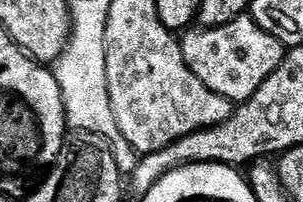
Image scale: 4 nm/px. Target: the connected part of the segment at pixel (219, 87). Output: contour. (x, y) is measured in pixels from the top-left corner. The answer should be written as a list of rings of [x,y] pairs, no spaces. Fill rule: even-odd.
[[[250,16],[235,18],[230,20],[230,24],[221,26],[189,29],[179,39],[179,43],[190,72],[194,72],[194,76],[198,76],[198,80],[202,80],[202,84],[206,84],[210,92],[218,92],[218,96],[228,98],[233,104],[246,102],[250,96],[254,96],[254,92],[258,92],[264,81],[282,65],[286,53],[286,47],[274,40],[270,32],[262,32],[262,28],[258,28],[258,24]]]

